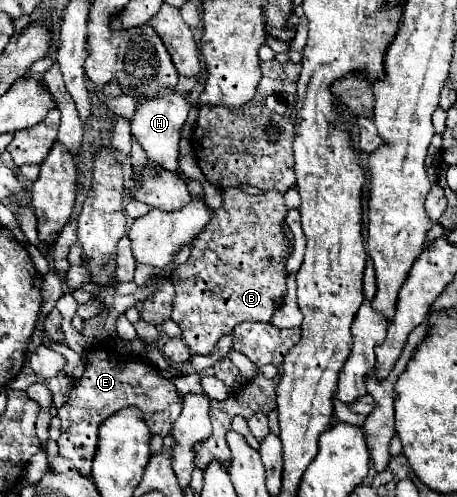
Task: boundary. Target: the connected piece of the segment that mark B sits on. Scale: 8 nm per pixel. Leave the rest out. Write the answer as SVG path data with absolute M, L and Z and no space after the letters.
M226 188L222 192L224 206L212 214L212 222L200 230L192 240L190 258L176 268L176 306L172 320L180 326L182 338L192 354L210 354L216 342L232 332L242 322L268 322L274 310L282 304L286 296L286 246L282 234L282 222L286 216L284 198L280 192L266 192L262 196L252 196L240 188Z

